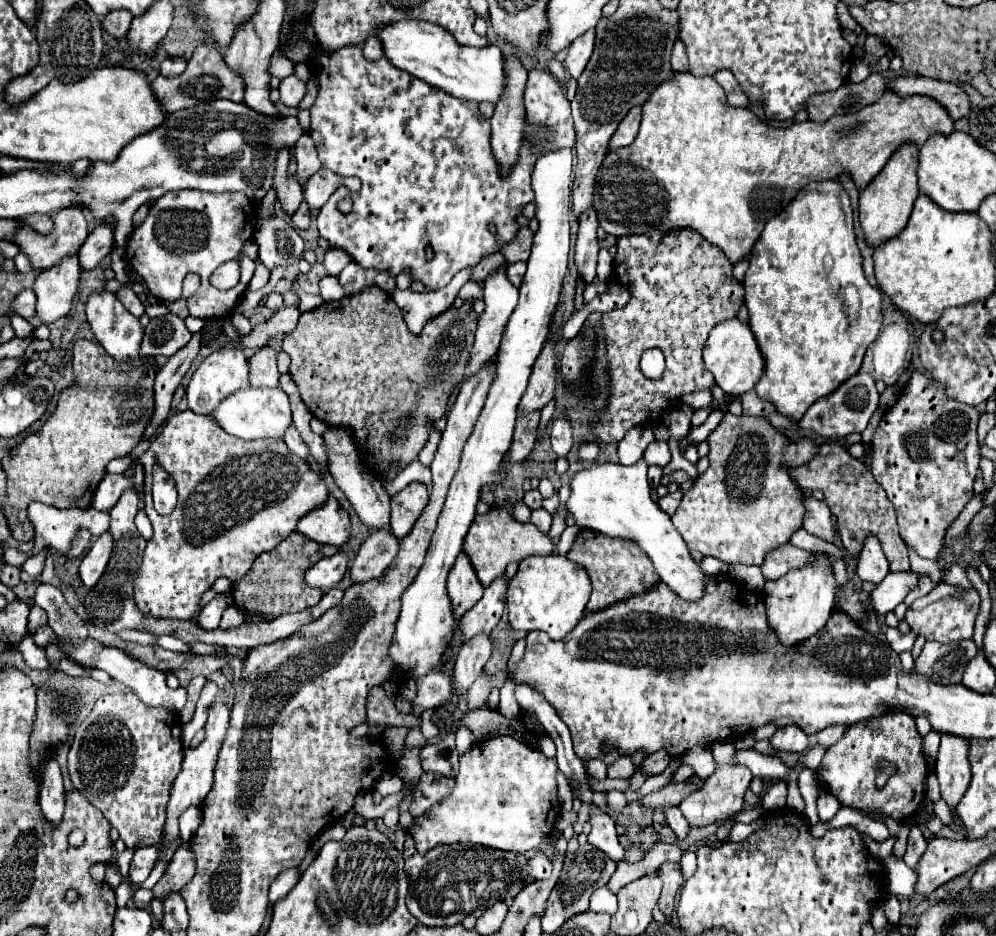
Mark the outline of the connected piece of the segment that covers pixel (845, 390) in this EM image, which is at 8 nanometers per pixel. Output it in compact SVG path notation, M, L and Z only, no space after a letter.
M857 373L847 379L835 393L819 399L799 421L803 431L813 431L825 439L843 439L851 433L863 433L871 415L879 407L879 393L875 389L875 379L867 373Z

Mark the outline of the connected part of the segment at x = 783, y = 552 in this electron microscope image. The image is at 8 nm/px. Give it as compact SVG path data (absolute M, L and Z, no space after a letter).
M789 543L785 547L779 547L777 551L773 551L773 555L769 555L769 559L765 559L765 563L761 565L761 573L767 581L771 581L771 579L783 577L791 569L801 569L811 563L815 563L813 553L803 551Z

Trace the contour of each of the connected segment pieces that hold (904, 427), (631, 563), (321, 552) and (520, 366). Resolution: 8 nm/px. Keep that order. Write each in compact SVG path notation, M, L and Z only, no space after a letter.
M913 371L901 397L893 407L889 407L873 433L873 453L871 453L871 473L885 489L889 501L893 503L899 519L899 533L909 549L919 557L935 561L939 557L945 529L949 519L957 519L961 509L973 497L973 481L979 469L979 441L977 441L977 421L979 413L975 407L949 399L945 389L935 379Z
M579 531L575 543L567 551L567 559L579 563L591 577L593 593L585 607L585 615L593 611L601 611L613 603L619 603L621 599L639 595L643 591L653 589L661 579L655 573L653 563L649 563L649 557L633 543L621 537L607 537L597 531Z
M293 531L293 535L289 535L283 543L279 543L273 551L261 553L255 559L253 567L241 577L237 587L233 585L231 595L237 609L241 609L243 613L263 615L265 619L271 621L283 613L297 613L313 607L315 603L319 603L323 591L305 585L305 571L325 555L335 555L335 553L337 553L335 547L315 543L305 535Z
M571 149L543 153L539 161L535 163L531 185L533 185L535 201L537 201L539 231L535 233L531 257L527 261L527 273L519 287L519 303L505 325L501 347L497 353L495 379L489 387L487 401L477 417L473 433L469 435L463 447L461 465L451 481L449 495L439 515L437 529L433 533L425 563L417 579L409 585L409 589L401 597L401 615L397 621L397 631L395 631L389 655L399 669L407 669L411 677L415 679L427 673L433 673L433 667L445 657L449 649L455 617L451 611L449 597L447 597L445 581L457 555L461 553L463 539L475 519L475 505L479 501L481 487L489 483L503 483L503 479L507 477L505 457L513 441L517 403L521 401L521 395L525 393L533 363L549 337L549 325L551 325L555 307L559 303L559 295L561 295L565 273L567 273L569 203L571 203L571 187L573 187L571 163L573 163Z

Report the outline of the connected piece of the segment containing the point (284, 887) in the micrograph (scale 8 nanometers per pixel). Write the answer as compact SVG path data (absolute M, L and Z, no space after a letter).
M295 867L295 869L285 869L283 873L279 873L277 879L275 879L275 881L271 883L271 887L269 887L269 901L275 903L277 899L285 897L287 891L289 891L293 885L297 885L299 877L301 877L301 869L299 869L299 867Z

